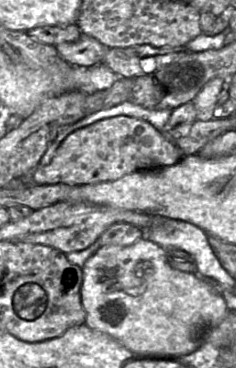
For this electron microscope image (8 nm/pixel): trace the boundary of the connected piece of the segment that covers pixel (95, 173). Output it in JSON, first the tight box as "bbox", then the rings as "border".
{"bbox":[32,115,182,185],"border":[[[119,115],[100,120],[71,133],[62,142],[49,165],[44,167],[37,166],[32,171],[32,183],[39,185],[52,185],[57,183],[69,185],[96,184],[114,181],[124,175],[137,171],[170,166],[179,162],[182,158],[182,152],[175,146],[175,143],[169,141],[149,122],[134,117]]]}

